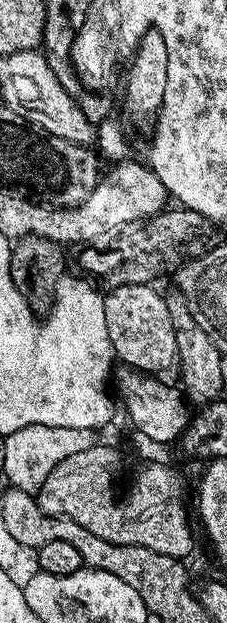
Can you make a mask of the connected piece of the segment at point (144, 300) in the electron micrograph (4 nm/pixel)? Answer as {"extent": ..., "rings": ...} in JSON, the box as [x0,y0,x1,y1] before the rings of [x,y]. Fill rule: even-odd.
{"extent":[104,285,177,375],"rings":[[[152,285],[113,286],[110,294],[104,295],[105,315],[107,316],[107,336],[111,336],[113,352],[118,363],[130,370],[143,370],[147,374],[156,375],[157,370],[165,370],[174,365],[177,357],[177,333],[171,320],[171,312],[167,308],[165,298],[153,291]]]}

